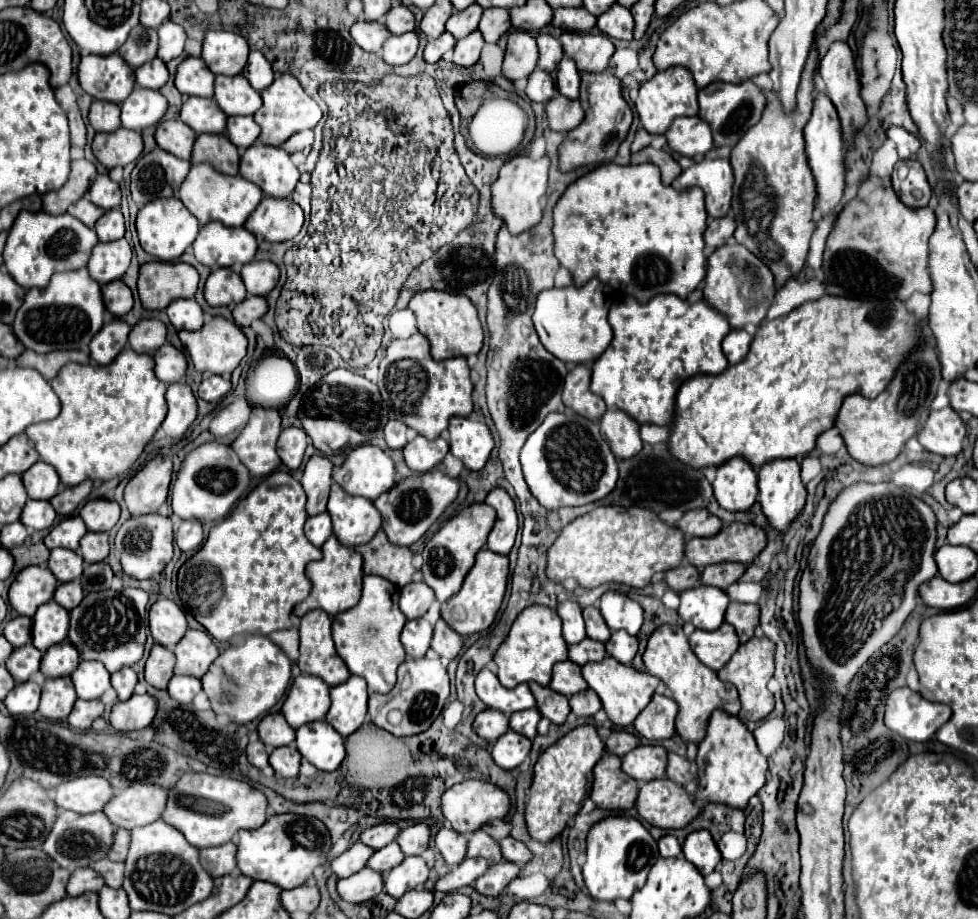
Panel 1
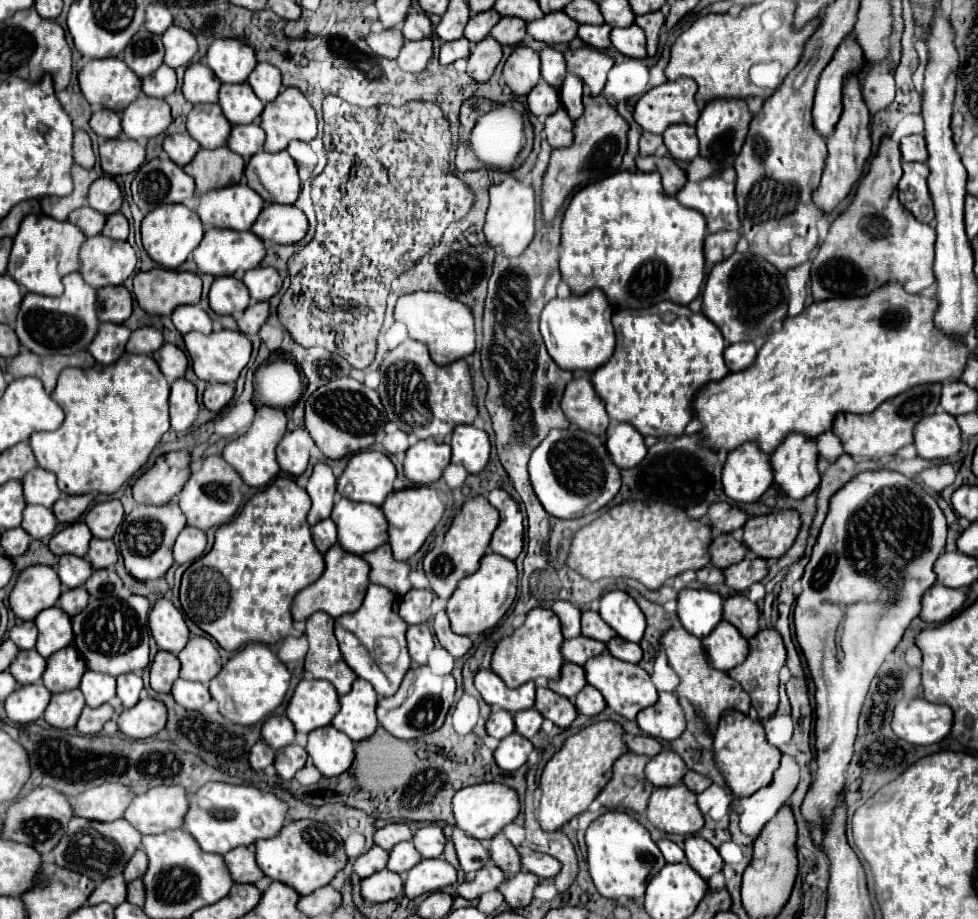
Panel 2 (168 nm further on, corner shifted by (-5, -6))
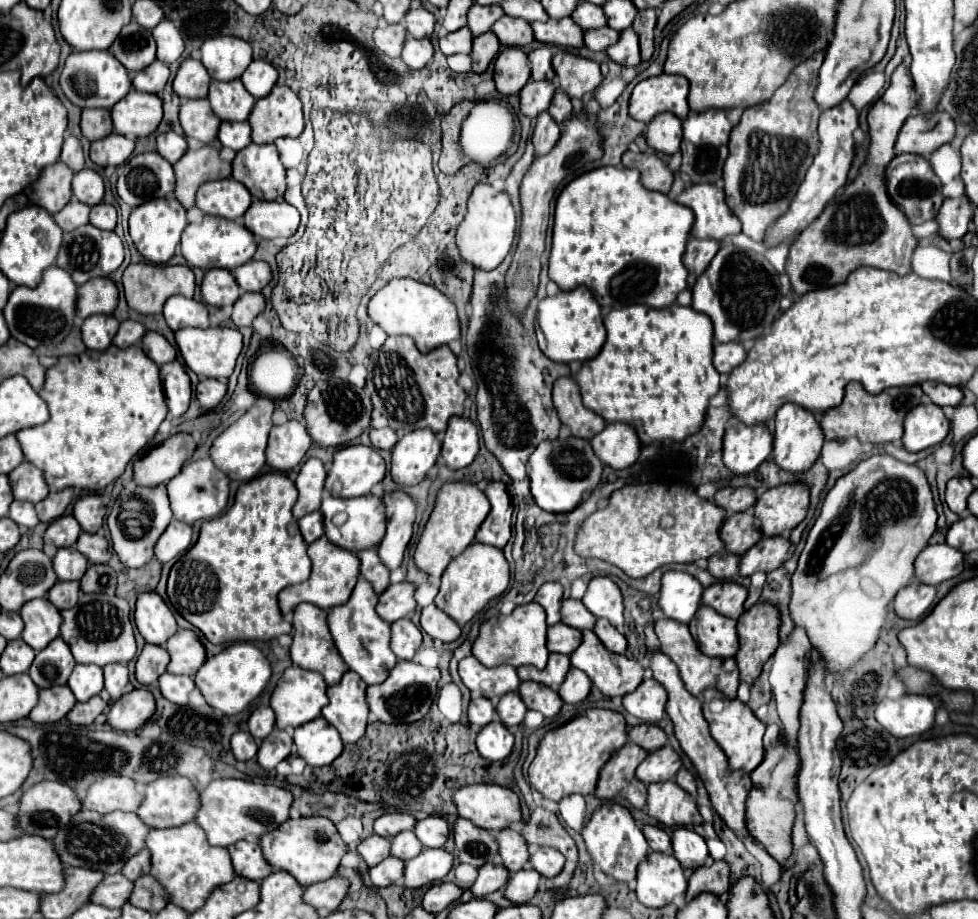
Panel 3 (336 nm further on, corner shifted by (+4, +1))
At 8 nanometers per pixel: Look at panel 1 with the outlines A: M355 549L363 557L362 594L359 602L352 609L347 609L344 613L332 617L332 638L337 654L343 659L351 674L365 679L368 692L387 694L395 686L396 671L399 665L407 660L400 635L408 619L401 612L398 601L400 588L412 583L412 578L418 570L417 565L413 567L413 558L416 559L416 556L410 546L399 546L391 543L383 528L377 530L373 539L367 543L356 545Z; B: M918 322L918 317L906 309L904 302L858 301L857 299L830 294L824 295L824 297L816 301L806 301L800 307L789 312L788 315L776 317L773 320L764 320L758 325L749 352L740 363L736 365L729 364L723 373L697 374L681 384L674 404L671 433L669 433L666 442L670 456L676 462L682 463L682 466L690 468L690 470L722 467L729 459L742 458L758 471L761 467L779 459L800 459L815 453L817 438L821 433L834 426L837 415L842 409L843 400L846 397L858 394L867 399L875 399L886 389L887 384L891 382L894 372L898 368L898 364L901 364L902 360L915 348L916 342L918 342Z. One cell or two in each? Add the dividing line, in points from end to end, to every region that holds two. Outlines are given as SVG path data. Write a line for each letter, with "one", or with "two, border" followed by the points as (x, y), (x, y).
A: two, border (364, 574), (371, 573), (383, 576), (399, 588)
B: one

